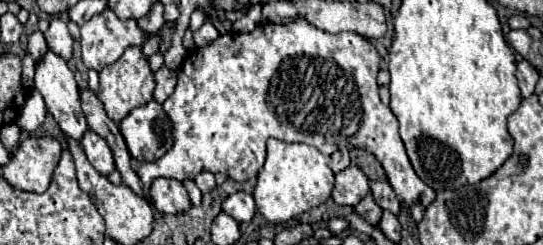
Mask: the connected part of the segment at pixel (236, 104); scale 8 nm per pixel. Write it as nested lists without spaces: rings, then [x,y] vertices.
[[[295,20],[291,24],[257,24],[253,32],[247,32],[247,34],[237,34],[237,32],[229,32],[229,34],[223,34],[219,36],[215,42],[211,42],[209,46],[203,46],[203,48],[197,48],[193,52],[187,54],[187,58],[183,60],[181,68],[177,70],[177,86],[175,86],[175,92],[165,100],[163,108],[167,112],[167,116],[171,118],[171,124],[173,124],[173,138],[175,138],[175,144],[173,148],[159,160],[153,160],[153,162],[139,162],[135,158],[131,158],[131,168],[135,170],[135,174],[141,178],[141,184],[143,184],[143,192],[147,194],[149,192],[149,186],[151,186],[151,180],[159,178],[159,176],[165,176],[165,178],[175,178],[175,180],[185,180],[185,178],[195,178],[197,172],[201,170],[209,170],[209,172],[225,172],[229,174],[229,178],[237,180],[237,182],[243,182],[251,176],[255,176],[261,168],[263,168],[263,162],[265,162],[265,142],[269,138],[277,138],[277,140],[287,140],[287,142],[305,142],[313,148],[317,148],[319,152],[323,152],[325,156],[331,156],[335,150],[343,150],[343,148],[365,148],[369,150],[371,154],[375,154],[375,158],[381,162],[381,166],[385,168],[387,172],[387,178],[389,178],[389,184],[393,186],[397,198],[401,202],[405,202],[407,206],[413,204],[413,202],[421,202],[423,206],[429,206],[431,200],[435,198],[435,192],[433,188],[429,188],[413,170],[407,154],[405,154],[405,146],[399,138],[399,124],[397,124],[397,118],[393,116],[391,108],[389,106],[383,106],[381,100],[379,100],[379,86],[377,86],[377,72],[379,72],[379,62],[381,62],[381,56],[379,52],[359,34],[355,32],[337,32],[337,34],[329,34],[329,32],[323,32],[311,24],[307,24],[305,20]]]

